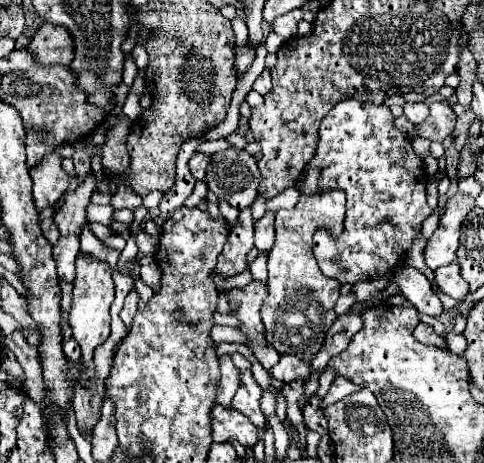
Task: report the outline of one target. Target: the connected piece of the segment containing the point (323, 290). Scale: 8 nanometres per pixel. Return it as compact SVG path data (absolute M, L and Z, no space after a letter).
M325 190L315 194L299 194L299 202L293 210L275 212L275 246L267 260L267 290L269 296L261 308L261 320L265 324L265 338L279 354L295 354L301 360L315 358L317 350L323 346L323 338L329 326L335 322L333 306L339 298L341 284L327 278L313 256L311 238L317 228L325 226L333 234L343 230L345 218L345 192Z

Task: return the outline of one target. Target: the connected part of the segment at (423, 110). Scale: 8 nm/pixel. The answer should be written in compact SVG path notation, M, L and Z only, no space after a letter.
M405 102L403 110L411 124L421 124L429 116L429 108L425 102Z

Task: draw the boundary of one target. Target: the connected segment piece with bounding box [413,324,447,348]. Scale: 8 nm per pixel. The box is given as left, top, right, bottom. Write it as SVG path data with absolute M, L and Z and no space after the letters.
M419 324L419 326L413 330L413 336L415 336L419 342L423 342L423 344L431 344L431 346L443 346L443 348L447 348L445 338L441 338L439 334L435 334L435 330L433 330L431 326L427 326L427 324Z

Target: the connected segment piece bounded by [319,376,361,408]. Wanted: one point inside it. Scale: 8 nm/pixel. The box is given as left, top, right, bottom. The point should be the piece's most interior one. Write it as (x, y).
(341, 387)

